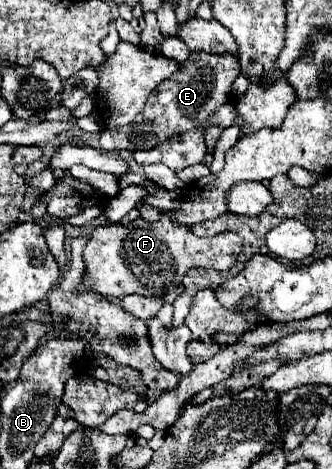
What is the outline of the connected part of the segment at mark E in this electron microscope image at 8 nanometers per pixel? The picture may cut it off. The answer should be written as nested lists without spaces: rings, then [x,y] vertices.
[[[192,52],[190,58],[178,68],[176,74],[162,82],[146,100],[142,114],[136,116],[134,124],[122,128],[104,128],[100,132],[100,146],[104,150],[152,150],[156,144],[178,136],[186,130],[202,126],[208,116],[212,116],[220,104],[228,102],[232,96],[232,84],[240,74],[238,56],[234,54],[208,54]]]

